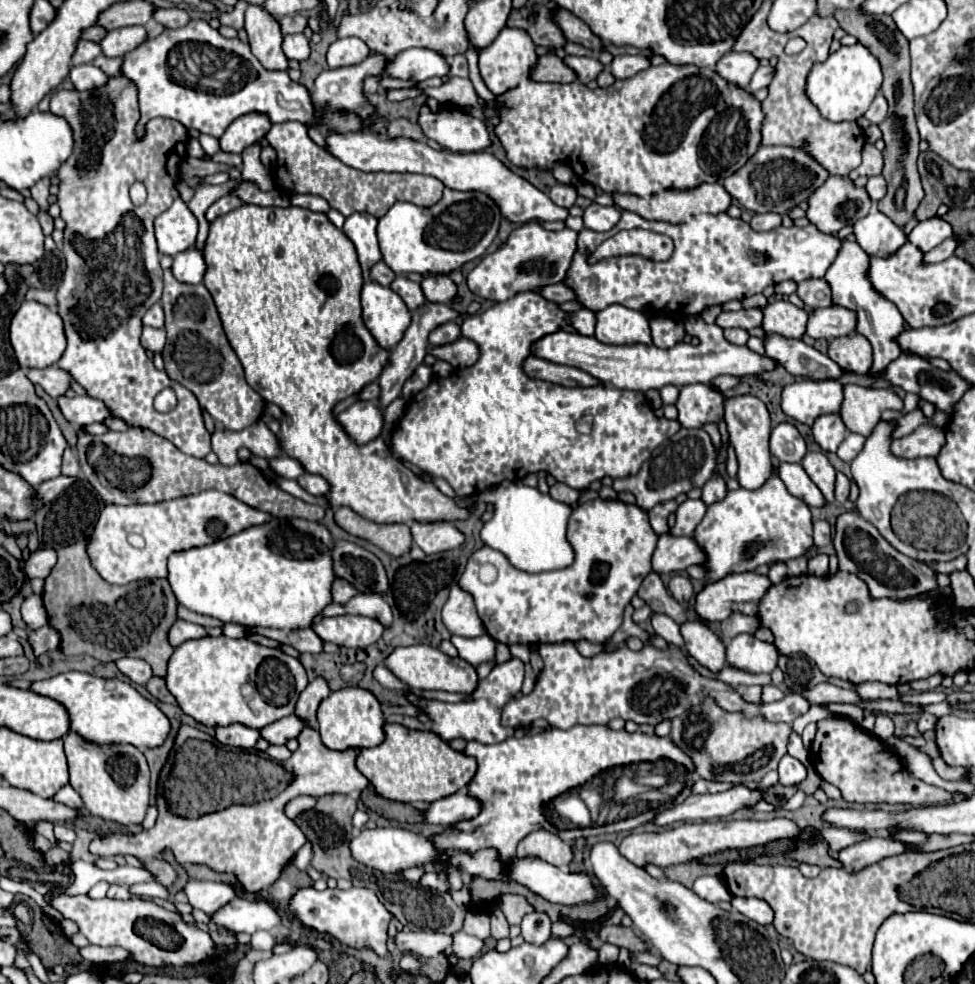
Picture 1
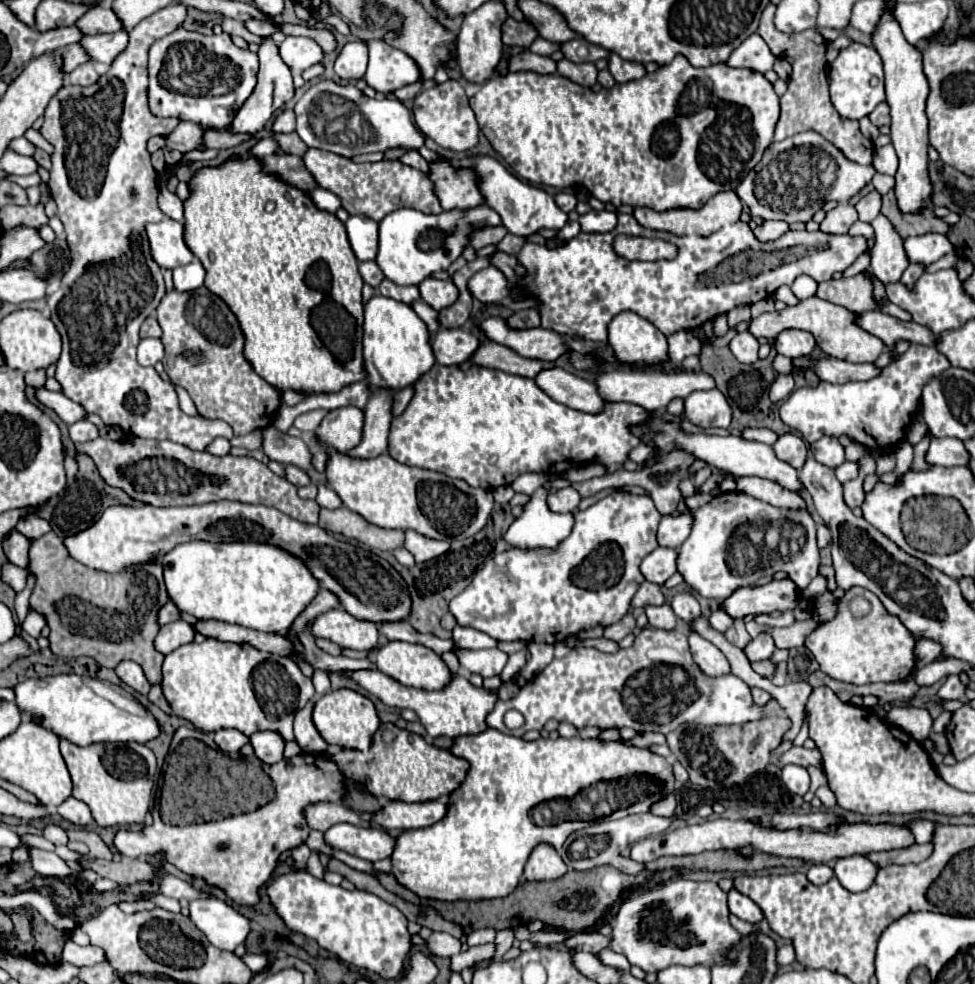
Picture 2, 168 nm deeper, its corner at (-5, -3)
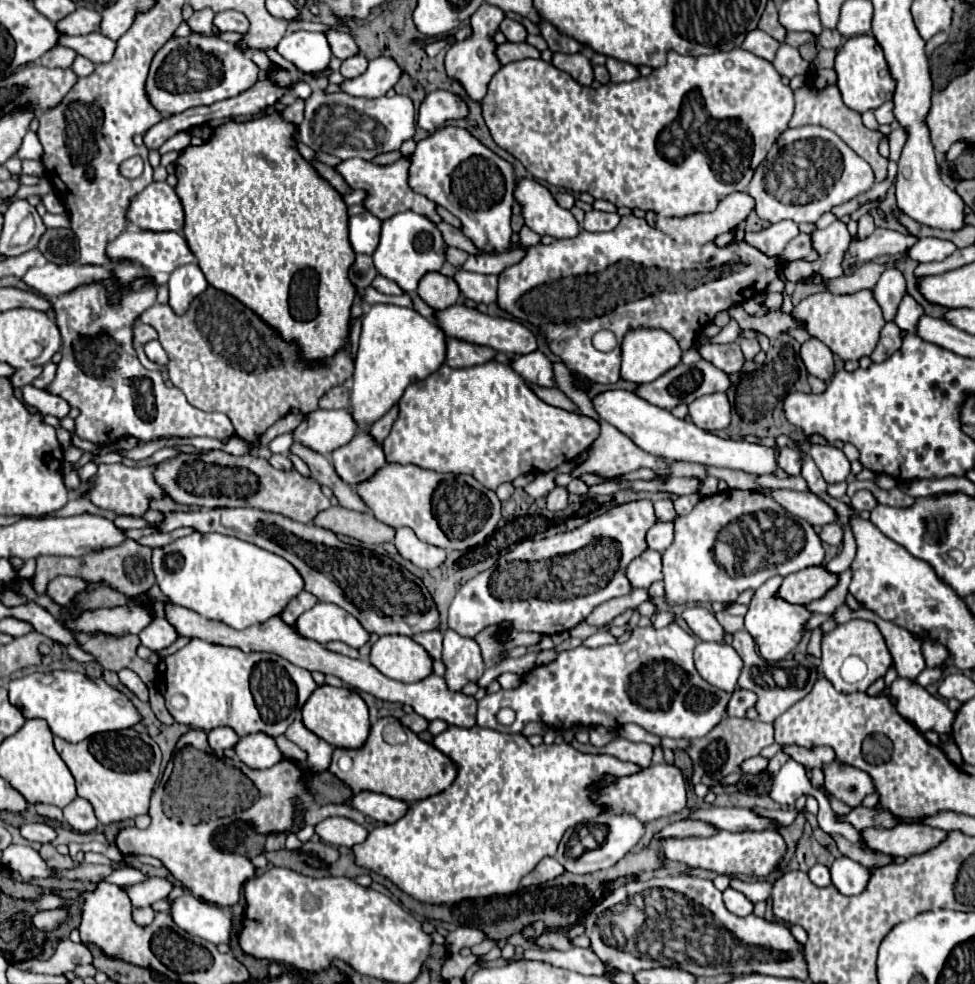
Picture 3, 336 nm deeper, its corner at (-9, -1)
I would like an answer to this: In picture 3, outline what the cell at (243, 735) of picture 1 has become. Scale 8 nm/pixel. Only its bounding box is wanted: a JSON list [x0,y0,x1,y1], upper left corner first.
[208,728,238,754]

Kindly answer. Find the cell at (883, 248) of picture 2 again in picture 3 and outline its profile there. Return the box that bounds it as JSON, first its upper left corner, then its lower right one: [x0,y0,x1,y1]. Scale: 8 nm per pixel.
[872,268,906,322]

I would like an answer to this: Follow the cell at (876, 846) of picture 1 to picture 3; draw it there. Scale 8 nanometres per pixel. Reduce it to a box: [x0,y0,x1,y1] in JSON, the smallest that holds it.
[830,856,870,896]

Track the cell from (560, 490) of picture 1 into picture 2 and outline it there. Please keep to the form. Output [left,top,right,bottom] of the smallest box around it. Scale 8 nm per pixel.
[548,486,580,512]

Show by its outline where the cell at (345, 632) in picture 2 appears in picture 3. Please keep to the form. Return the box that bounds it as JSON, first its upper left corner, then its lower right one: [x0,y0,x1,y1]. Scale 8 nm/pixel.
[294,602,370,648]

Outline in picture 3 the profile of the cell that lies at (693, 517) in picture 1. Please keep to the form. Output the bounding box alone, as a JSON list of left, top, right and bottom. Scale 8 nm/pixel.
[646,522,674,552]

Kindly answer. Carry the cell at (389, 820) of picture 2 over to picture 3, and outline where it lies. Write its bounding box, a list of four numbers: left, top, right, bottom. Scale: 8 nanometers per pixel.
[350,792,408,824]

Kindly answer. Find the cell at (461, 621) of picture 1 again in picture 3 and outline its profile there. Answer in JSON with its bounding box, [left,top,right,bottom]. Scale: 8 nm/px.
[444,630,484,692]

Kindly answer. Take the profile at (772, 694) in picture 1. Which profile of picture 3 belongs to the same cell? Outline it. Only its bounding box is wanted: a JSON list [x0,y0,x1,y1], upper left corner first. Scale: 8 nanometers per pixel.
[726,688,756,716]

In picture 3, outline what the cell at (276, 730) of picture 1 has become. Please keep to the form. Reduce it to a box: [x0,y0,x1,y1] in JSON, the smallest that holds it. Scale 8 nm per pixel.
[234,734,282,768]

